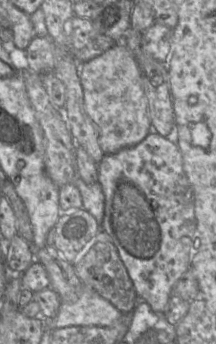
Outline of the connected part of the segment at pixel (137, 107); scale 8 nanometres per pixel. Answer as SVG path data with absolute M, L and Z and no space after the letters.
M117 42L103 54L80 64L80 82L85 110L98 128L98 144L104 155L133 147L151 132L142 74L123 42Z

